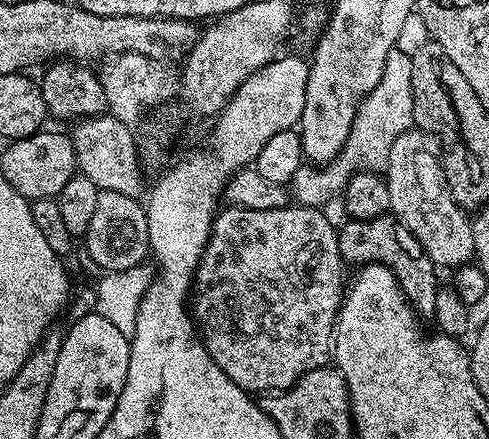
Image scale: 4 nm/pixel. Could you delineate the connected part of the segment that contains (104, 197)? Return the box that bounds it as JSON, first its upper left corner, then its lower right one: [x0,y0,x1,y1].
[83,188,147,272]

